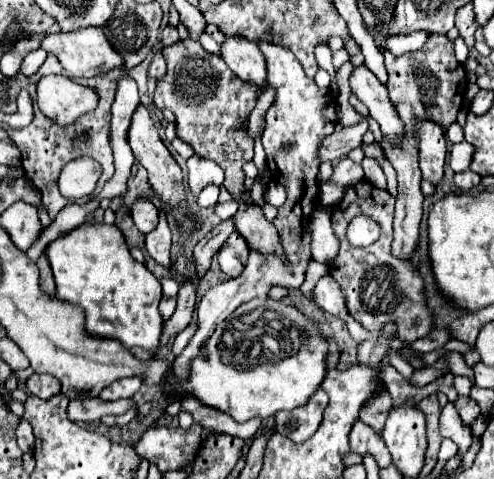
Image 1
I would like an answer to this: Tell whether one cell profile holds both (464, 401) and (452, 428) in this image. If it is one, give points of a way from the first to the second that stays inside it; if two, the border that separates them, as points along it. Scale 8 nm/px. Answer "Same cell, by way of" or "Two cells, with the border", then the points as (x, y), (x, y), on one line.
Two cells, with the border (454, 403), (455, 408), (459, 413), (459, 416), (461, 416), (461, 420), (463, 420), (463, 422), (466, 425), (470, 425)

